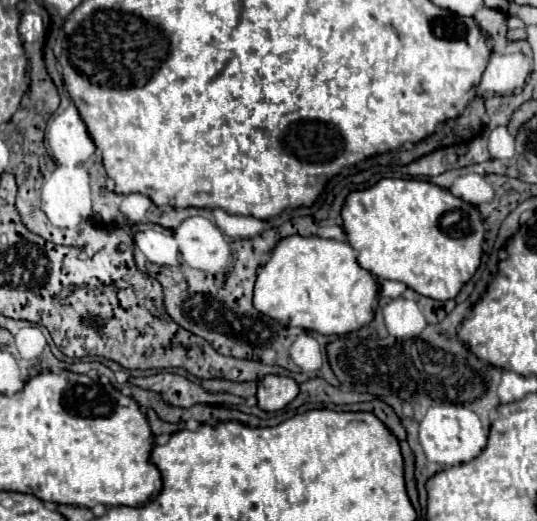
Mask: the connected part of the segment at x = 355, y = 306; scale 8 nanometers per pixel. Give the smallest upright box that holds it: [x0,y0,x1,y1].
[254,235,380,335]

